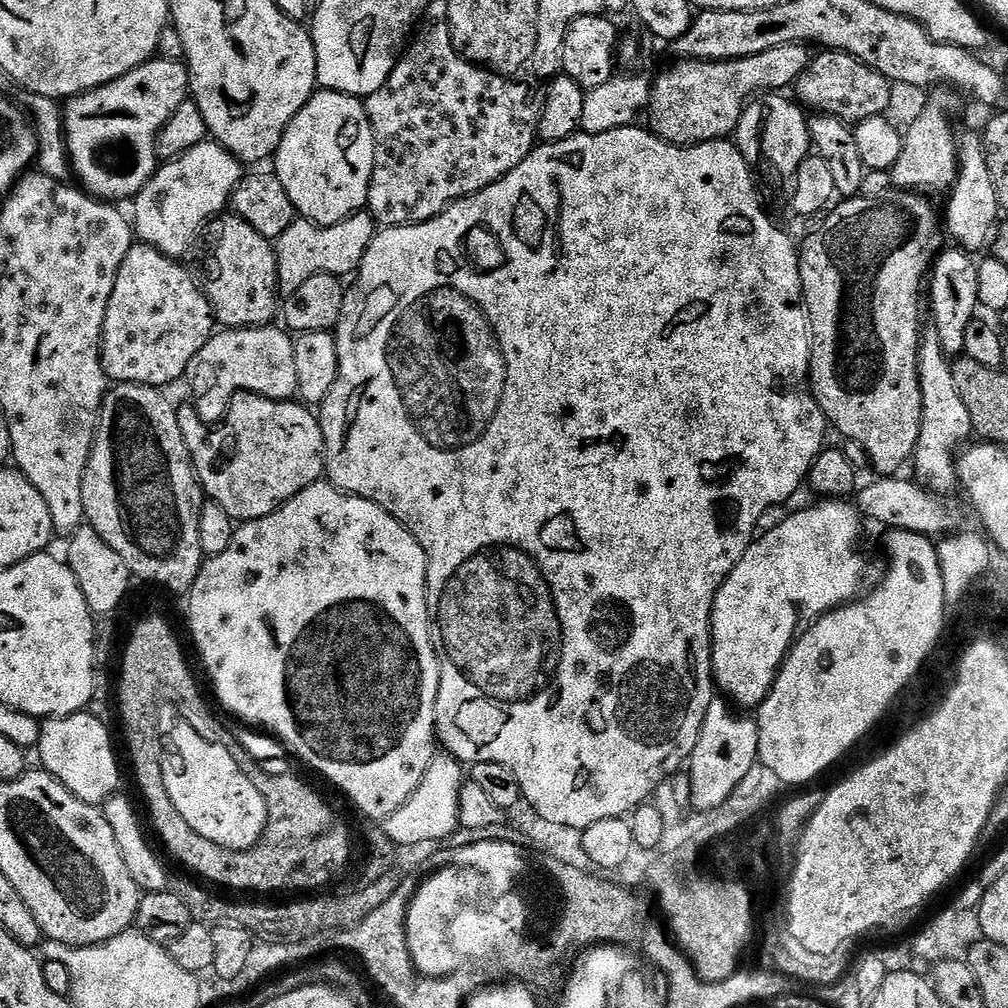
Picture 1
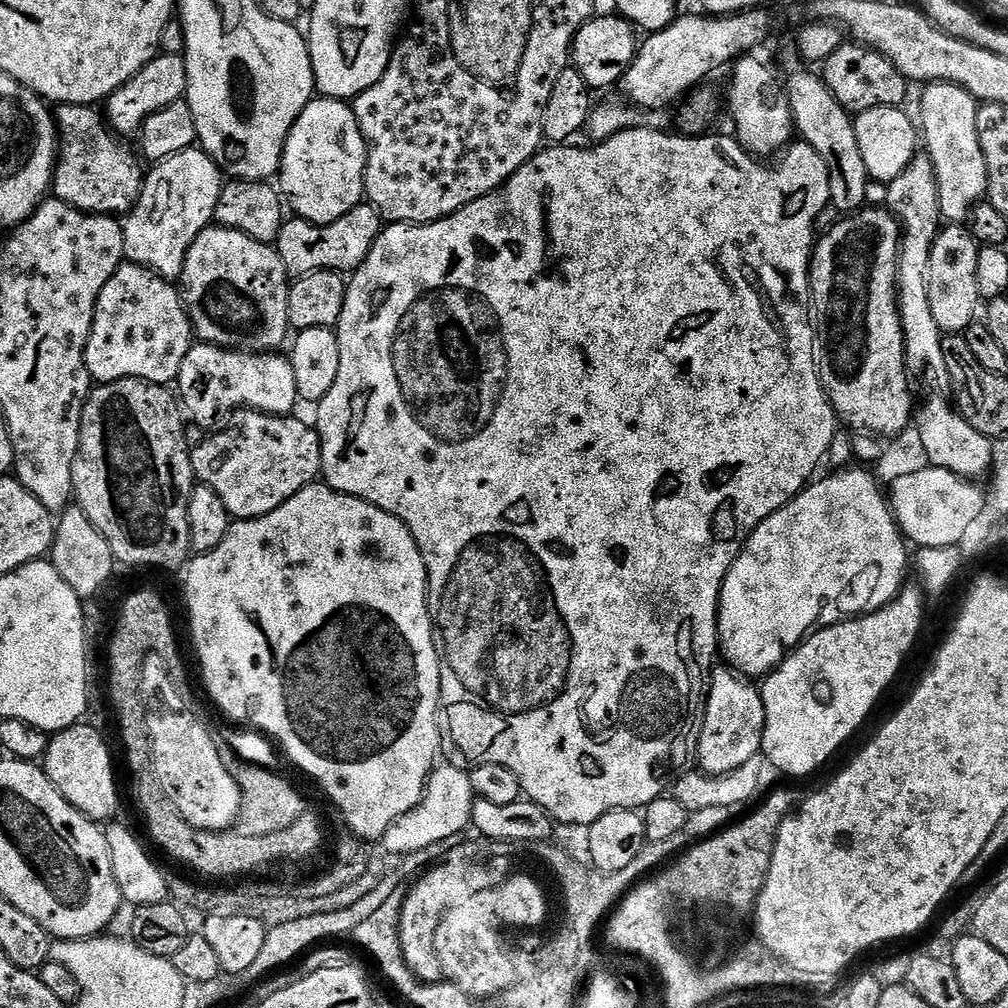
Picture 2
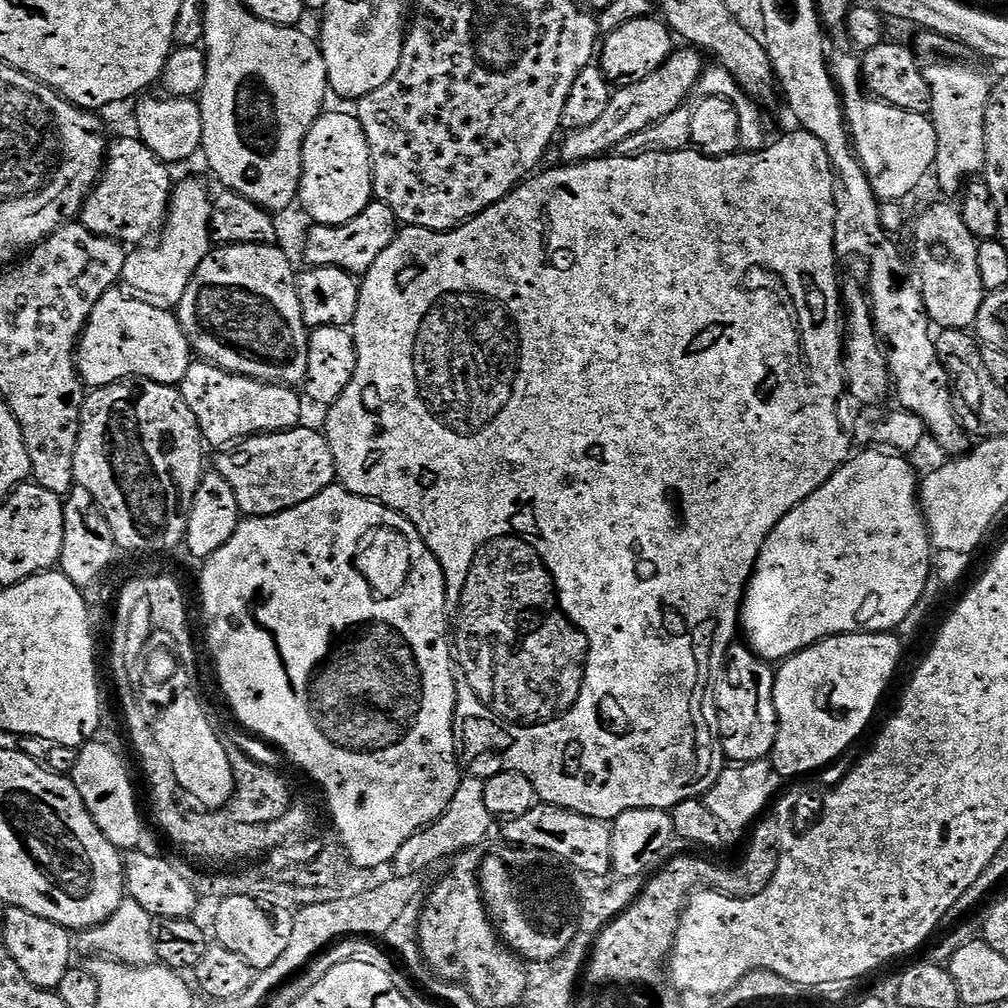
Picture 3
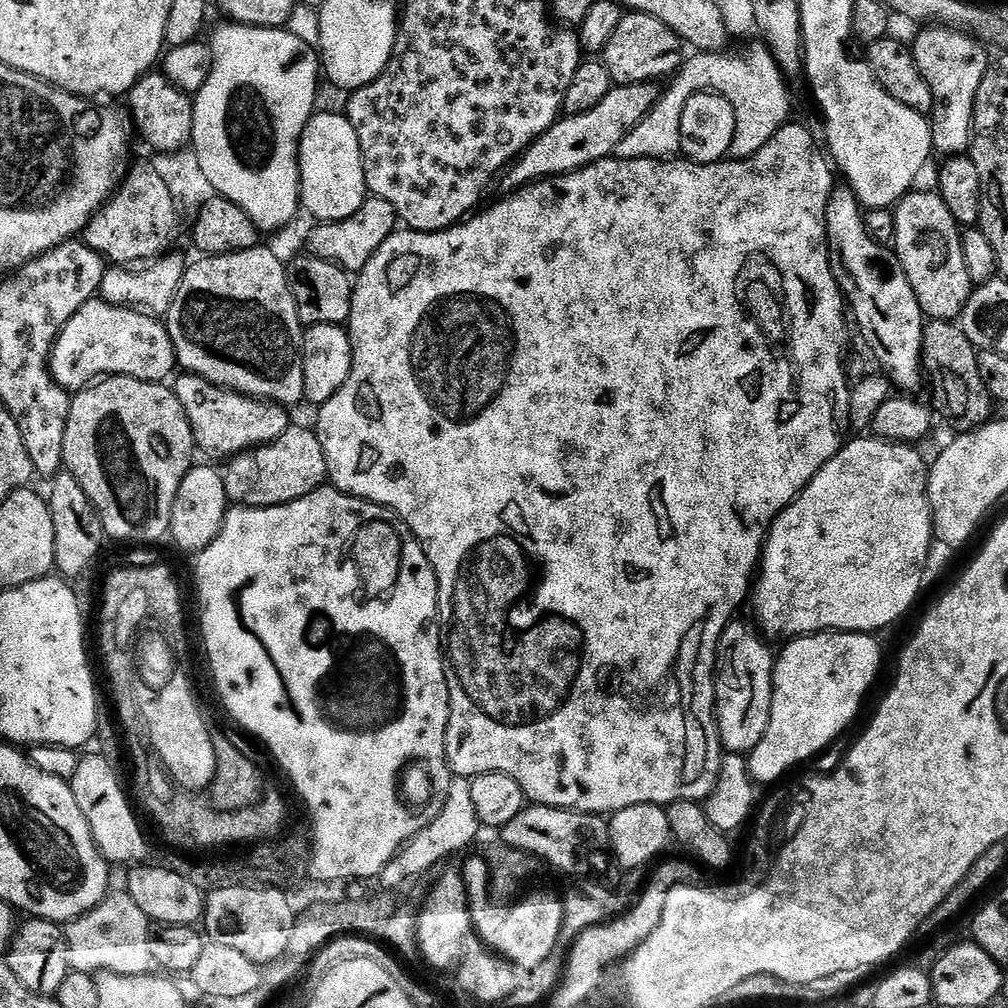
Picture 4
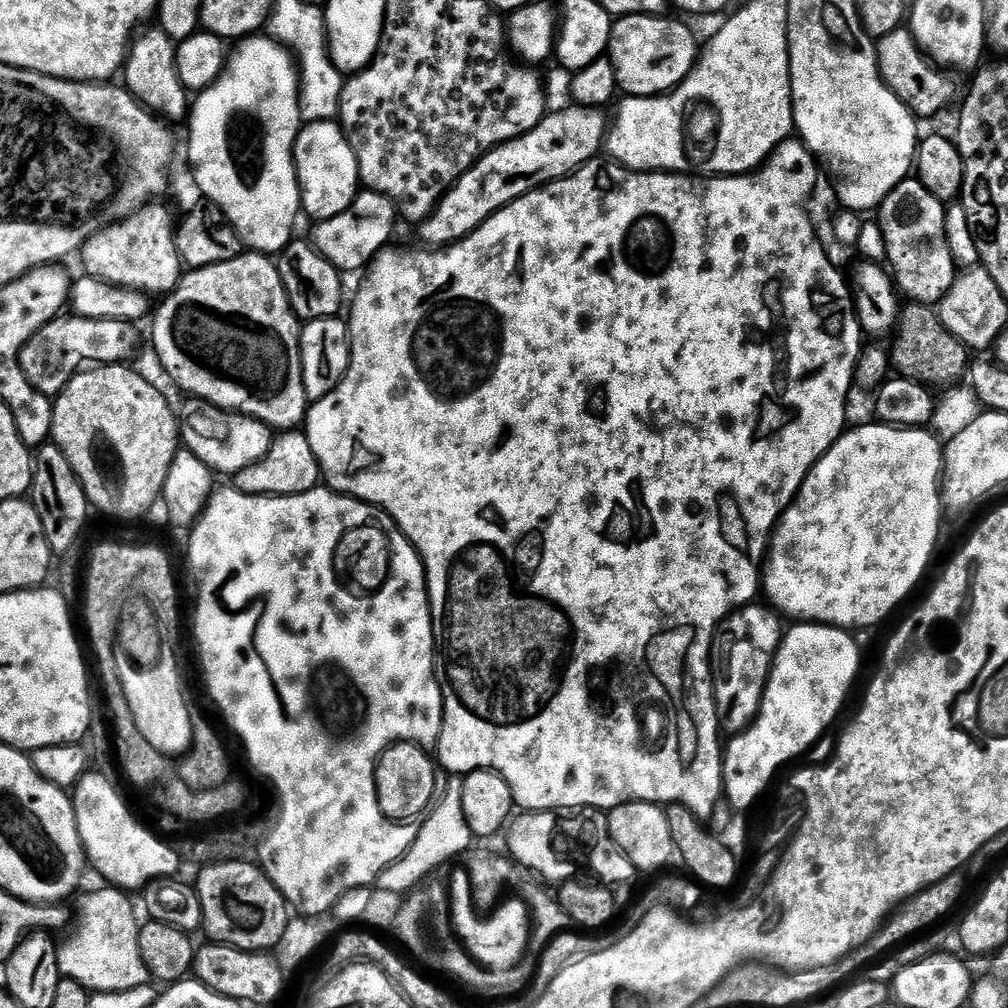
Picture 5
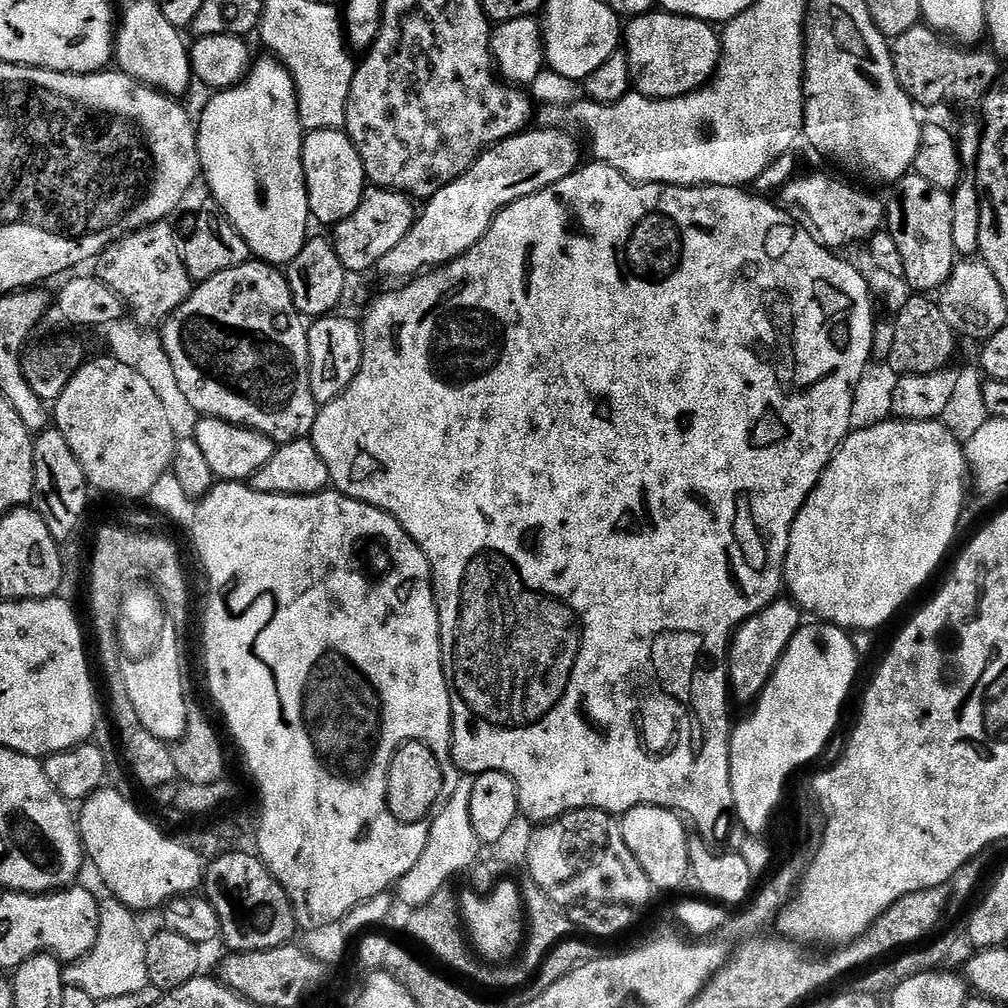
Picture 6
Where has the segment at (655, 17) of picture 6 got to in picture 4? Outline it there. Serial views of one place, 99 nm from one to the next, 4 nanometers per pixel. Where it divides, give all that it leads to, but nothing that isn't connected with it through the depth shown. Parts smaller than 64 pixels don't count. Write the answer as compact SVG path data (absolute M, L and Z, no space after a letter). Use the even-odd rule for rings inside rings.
M629 11L621 15L602 48L602 62L613 81L622 84L648 84L652 80L671 77L682 65L682 41L670 26L666 26L646 12Z

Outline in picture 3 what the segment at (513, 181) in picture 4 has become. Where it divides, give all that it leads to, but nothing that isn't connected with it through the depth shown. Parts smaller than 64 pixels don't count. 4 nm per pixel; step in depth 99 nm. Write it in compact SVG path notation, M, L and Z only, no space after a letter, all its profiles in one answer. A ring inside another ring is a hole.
M680 46L673 51L664 64L658 66L646 78L633 80L617 87L613 91L606 110L596 122L585 128L569 131L564 141L561 139L560 160L565 164L578 164L582 160L594 160L605 155L609 150L615 149L626 138L635 132L650 128L664 116L670 115L676 108L685 103L684 100L693 91L696 81L706 68L705 57L691 46Z

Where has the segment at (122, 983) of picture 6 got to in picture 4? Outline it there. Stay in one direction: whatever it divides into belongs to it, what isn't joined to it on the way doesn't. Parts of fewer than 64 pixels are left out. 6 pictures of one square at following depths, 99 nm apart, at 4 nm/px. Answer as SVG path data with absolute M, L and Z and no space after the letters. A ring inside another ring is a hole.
M120 890L113 896L105 895L97 899L88 911L81 916L75 916L73 920L63 925L64 944L68 948L68 966L73 972L87 972L99 974L101 972L113 972L119 976L150 976L157 971L154 957L150 955L150 921L142 910L138 910L138 902L130 898L127 891Z

